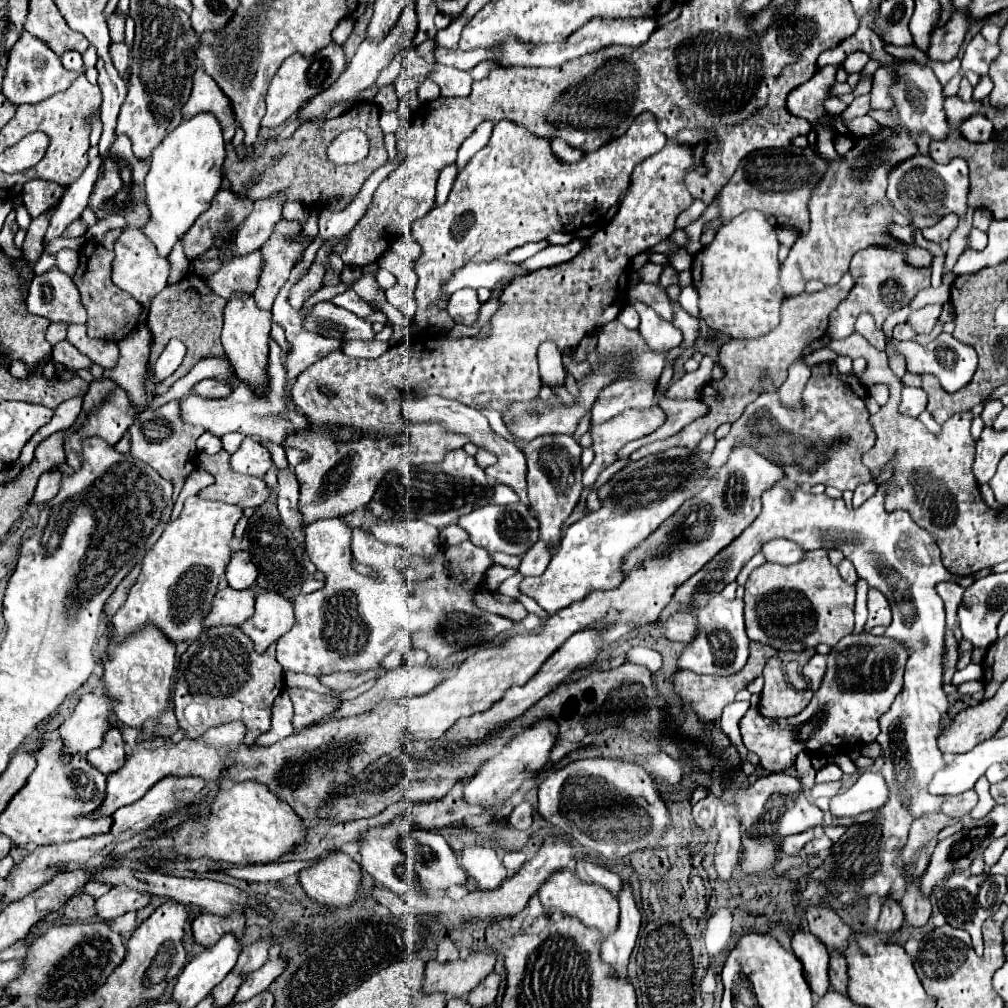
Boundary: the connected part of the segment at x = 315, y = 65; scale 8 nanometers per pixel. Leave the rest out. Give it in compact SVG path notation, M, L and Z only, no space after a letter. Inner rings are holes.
M336 42L328 44L326 48L322 48L318 54L314 54L310 58L306 58L302 54L290 56L270 82L268 96L266 96L268 110L266 110L266 116L262 120L262 126L276 128L276 126L284 124L306 100L310 100L318 92L324 92L326 88L330 88L340 78L340 74L346 70L346 66L348 66L348 60L344 56L344 48Z

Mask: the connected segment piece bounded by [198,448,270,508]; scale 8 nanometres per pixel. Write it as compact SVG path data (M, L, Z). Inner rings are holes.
M222 448L216 454L200 454L198 466L210 472L216 482L204 488L198 496L210 500L222 500L240 508L256 508L270 496L270 488L262 478L242 476L230 468L230 454Z

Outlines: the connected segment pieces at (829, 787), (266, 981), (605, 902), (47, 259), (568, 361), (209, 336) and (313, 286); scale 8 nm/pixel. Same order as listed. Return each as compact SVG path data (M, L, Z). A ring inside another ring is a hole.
M824 782L824 784L814 784L814 788L810 790L812 798L820 798L820 796L834 796L840 788L840 782Z
M284 958L268 960L268 964L264 964L258 972L252 972L252 974L244 980L244 984L238 988L232 1004L246 1002L246 1000L258 996L260 992L264 992L264 990L270 986L270 982L274 982L274 978L276 978L278 974L282 974L282 970L284 970Z
M562 870L562 872L558 872L558 876L552 876L550 880L546 880L546 886L542 886L538 890L538 896L540 896L540 902L546 908L546 912L560 912L564 916L578 918L584 926L596 928L602 936L600 940L608 938L618 928L618 920L620 920L618 918L618 900L614 900L614 896L610 896L610 892L606 892L598 884L586 884L582 880L576 880L570 870Z
M42 254L42 258L40 258L40 262L38 264L34 264L34 274L36 276L40 276L40 274L44 274L46 270L52 270L56 266L56 258L52 256L52 254Z
M564 356L564 366L566 366L570 372L574 372L574 374L576 374L576 380L582 380L584 376L588 376L588 374L590 374L590 368L592 368L592 366L590 366L590 362L574 364L570 356Z
M188 272L180 282L176 284L170 284L168 288L164 288L154 300L152 300L152 306L150 306L150 314L148 314L148 330L152 334L152 342L150 342L150 358L148 358L148 364L146 364L146 370L152 368L152 364L158 360L160 352L164 350L166 342L170 338L178 338L186 344L188 352L186 352L186 358L184 362L178 366L178 370L168 376L164 382L160 384L154 384L154 396L156 394L164 394L178 378L186 376L188 370L202 358L206 356L222 356L226 358L226 352L224 352L224 346L220 342L220 332L222 332L222 312L226 308L226 300L220 298L218 294L212 292L212 288L204 282L204 278L196 272Z
M325 244L318 250L316 262L312 264L310 272L292 288L290 292L290 306L294 306L296 310L302 308L302 304L316 292L322 288L322 278L326 274L326 260L328 260L329 245Z

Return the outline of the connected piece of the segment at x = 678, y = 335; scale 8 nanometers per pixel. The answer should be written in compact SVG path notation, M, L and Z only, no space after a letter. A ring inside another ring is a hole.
M634 302L632 304L640 314L638 332L646 340L650 348L676 348L682 342L682 332L668 320L660 318L648 304Z

